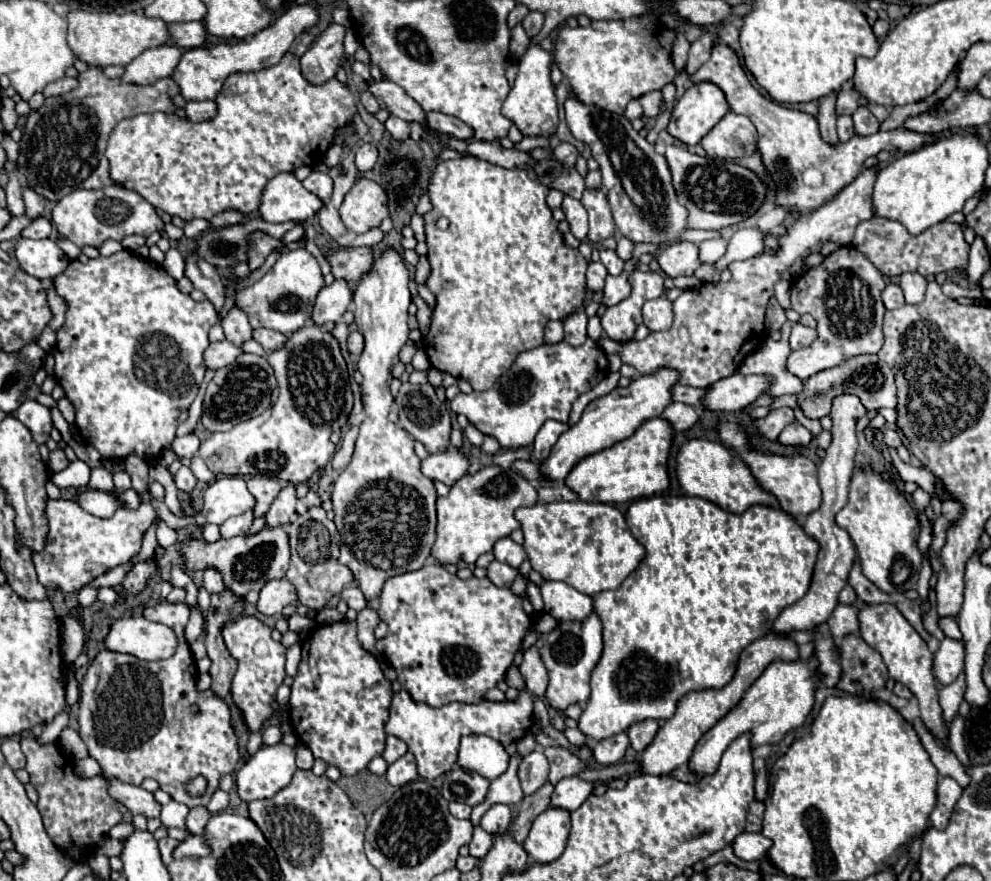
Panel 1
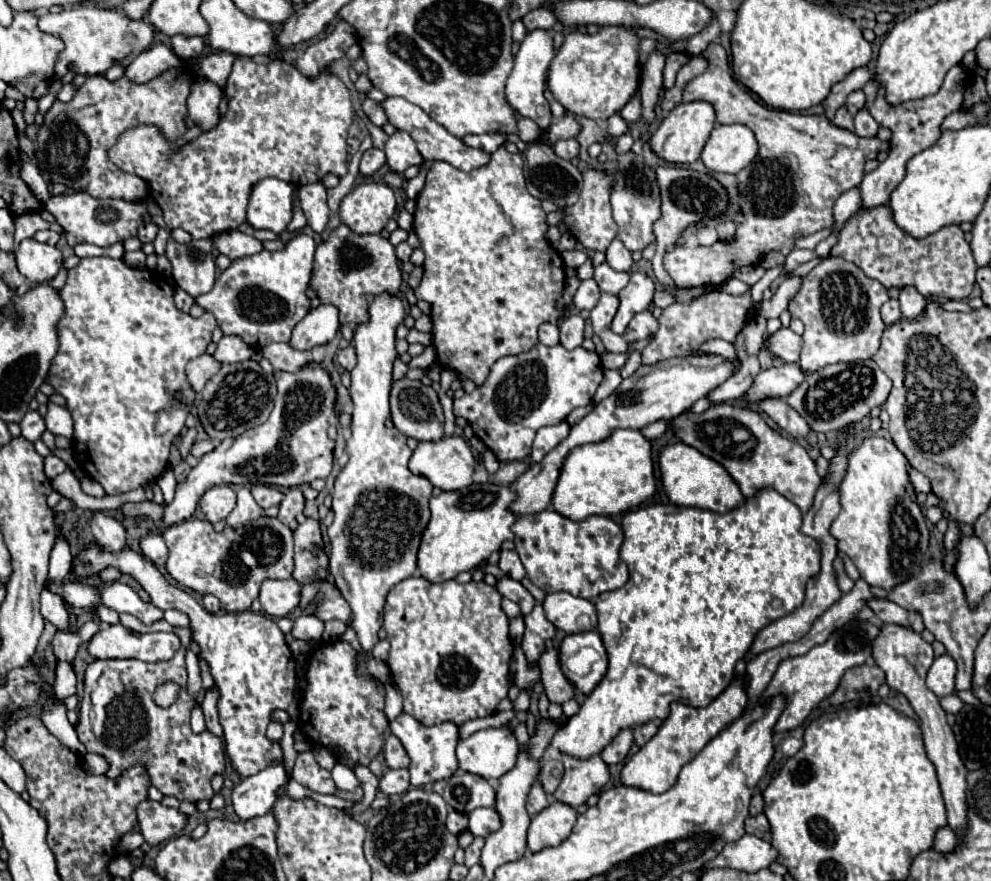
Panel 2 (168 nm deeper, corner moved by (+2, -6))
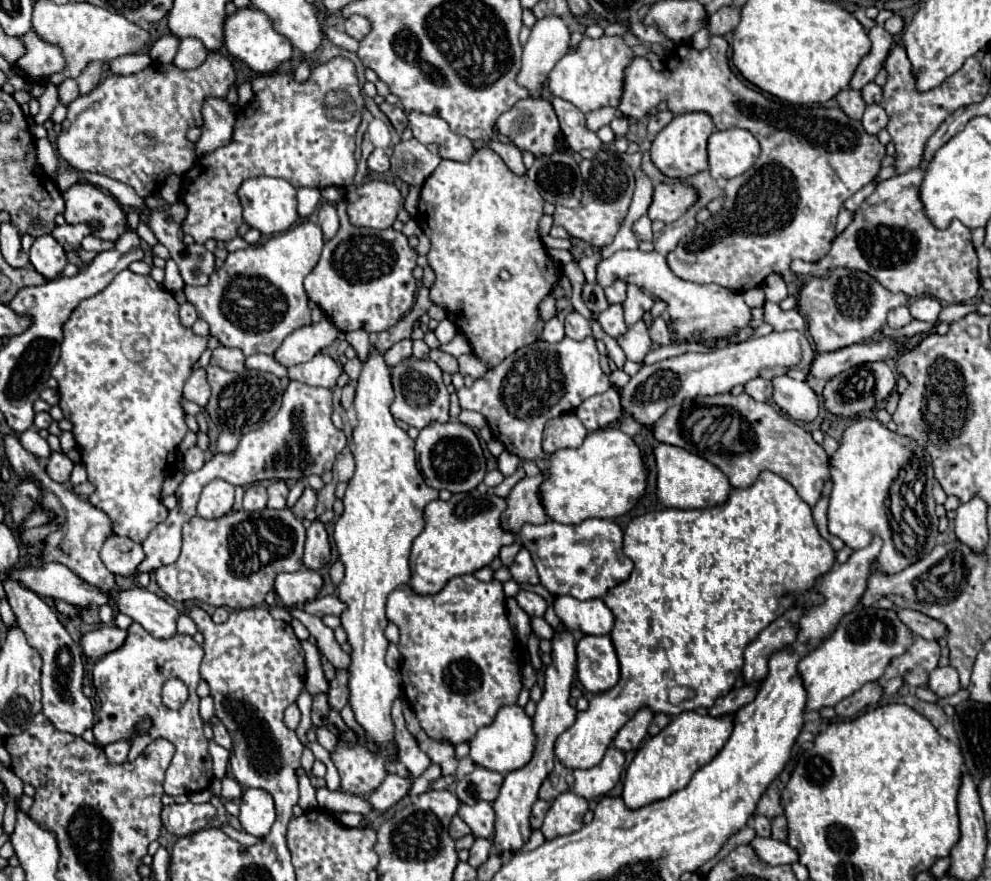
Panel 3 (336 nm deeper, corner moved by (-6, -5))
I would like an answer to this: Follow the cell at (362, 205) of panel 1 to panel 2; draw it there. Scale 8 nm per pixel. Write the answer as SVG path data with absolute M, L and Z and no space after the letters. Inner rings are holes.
M359 184L339 208L341 222L357 234L379 234L395 212L395 194L385 184Z

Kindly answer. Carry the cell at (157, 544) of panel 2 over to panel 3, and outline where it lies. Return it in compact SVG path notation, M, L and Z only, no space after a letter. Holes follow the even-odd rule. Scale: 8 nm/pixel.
M291 381L287 391L283 393L283 405L279 413L261 425L255 431L249 431L241 437L239 447L225 455L217 453L199 471L187 473L183 483L179 485L175 497L177 507L169 511L167 519L159 523L149 537L141 543L145 551L145 561L141 563L143 571L153 571L163 565L171 565L181 551L181 527L197 515L197 501L201 489L213 481L213 479L225 479L231 485L251 485L265 479L303 479L309 475L321 475L323 471L329 471L335 457L345 447L345 433L339 431L331 423L333 403L331 403L331 391L323 387L311 387L299 381Z

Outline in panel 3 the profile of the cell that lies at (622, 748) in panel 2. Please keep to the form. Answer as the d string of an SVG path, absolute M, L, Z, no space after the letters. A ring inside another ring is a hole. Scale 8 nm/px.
M641 707L617 733L617 737L613 739L613 745L621 751L631 751L637 749L641 745L641 741L647 735L647 727L653 719L653 711L649 707Z

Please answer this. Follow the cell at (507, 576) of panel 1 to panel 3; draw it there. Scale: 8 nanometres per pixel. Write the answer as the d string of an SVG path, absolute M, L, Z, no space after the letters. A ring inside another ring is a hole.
M521 589L515 599L517 599L519 607L521 607L529 617L543 617L545 611L547 611L547 601L545 601L541 595L537 595L537 593L531 593L531 591Z

